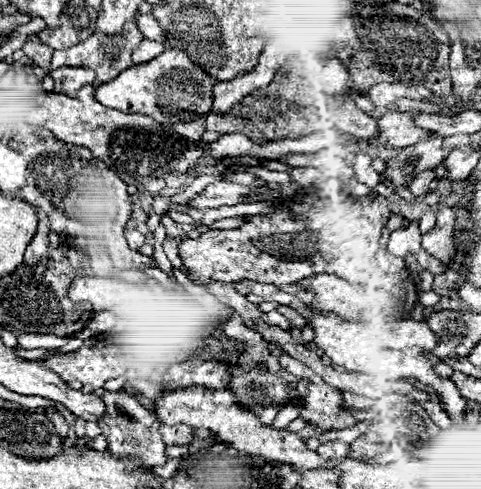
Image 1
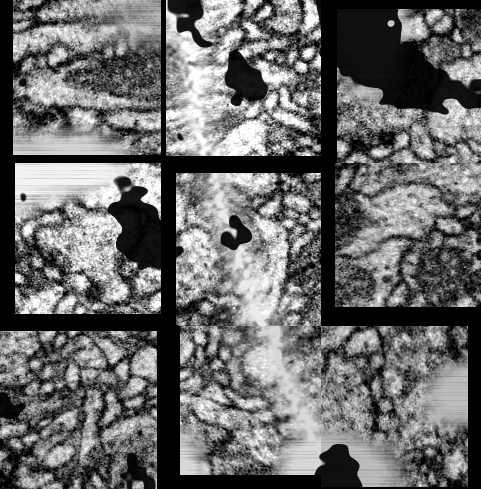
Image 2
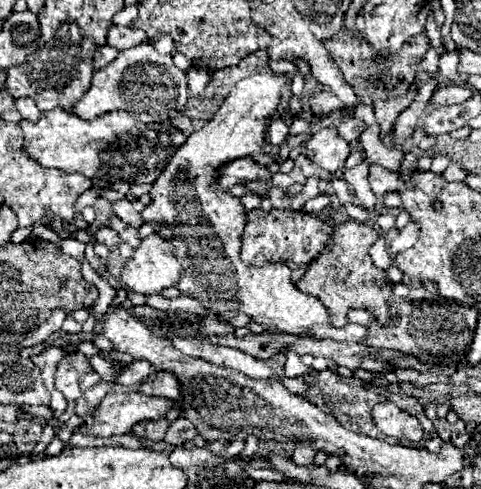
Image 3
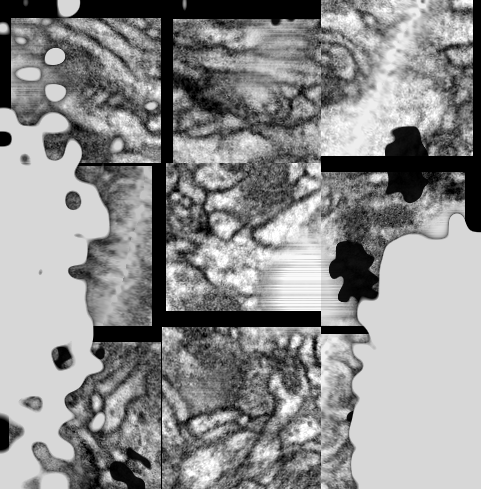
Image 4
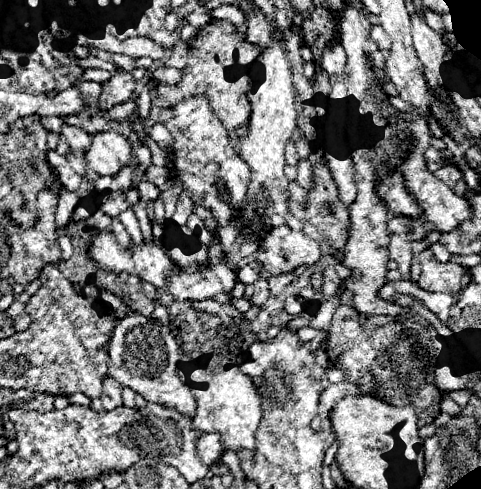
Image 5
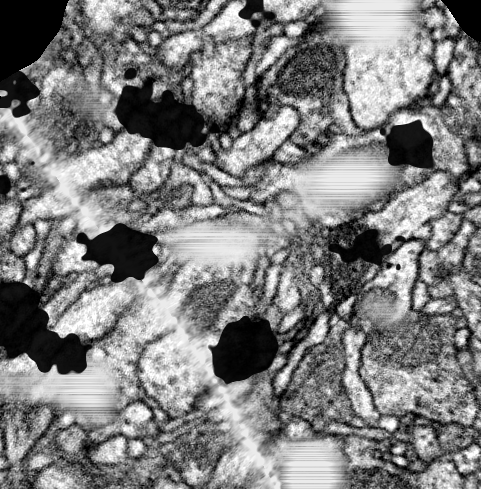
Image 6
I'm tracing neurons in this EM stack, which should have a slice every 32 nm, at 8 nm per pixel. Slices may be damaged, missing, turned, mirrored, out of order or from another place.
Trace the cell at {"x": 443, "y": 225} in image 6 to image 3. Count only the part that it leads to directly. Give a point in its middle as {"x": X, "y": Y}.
{"x": 26, "y": 106}

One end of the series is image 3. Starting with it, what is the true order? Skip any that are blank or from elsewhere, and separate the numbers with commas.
3, 2, 5, 4, 1, 6

